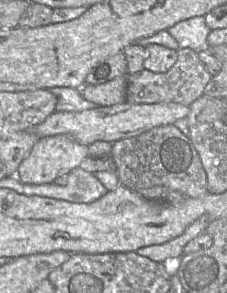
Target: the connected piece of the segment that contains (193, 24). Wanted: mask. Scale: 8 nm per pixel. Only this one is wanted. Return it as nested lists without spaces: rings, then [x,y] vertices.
[[[196,16],[180,21],[167,29],[177,41],[179,48],[190,48],[195,52],[208,49],[207,36],[210,29],[204,16]]]

